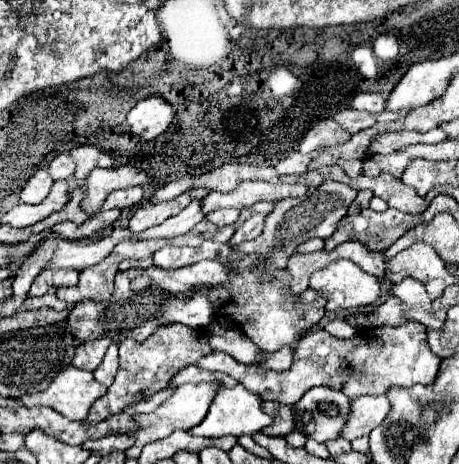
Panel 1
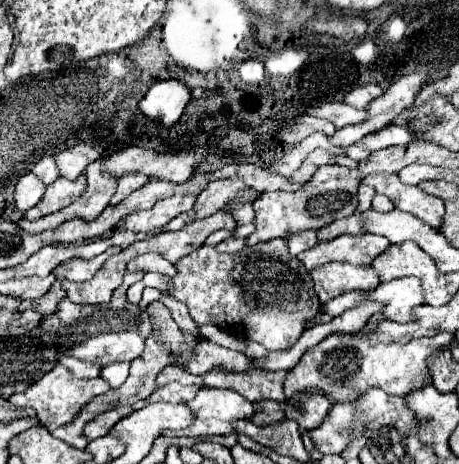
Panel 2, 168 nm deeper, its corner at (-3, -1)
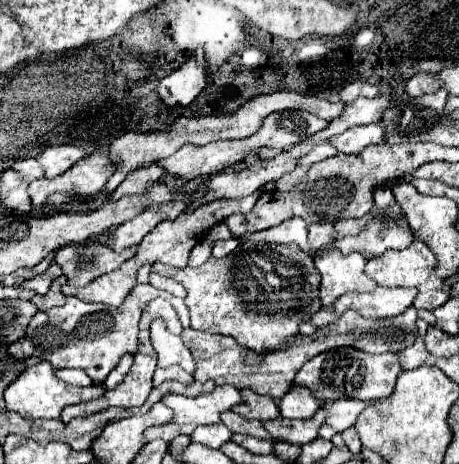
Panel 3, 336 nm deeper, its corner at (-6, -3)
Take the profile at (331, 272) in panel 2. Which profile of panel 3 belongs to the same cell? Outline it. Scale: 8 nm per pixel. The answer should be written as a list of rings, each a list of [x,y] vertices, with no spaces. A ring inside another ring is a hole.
[[[329,250],[325,256],[315,258],[315,268],[321,274],[321,302],[323,306],[331,306],[339,296],[347,292],[371,292],[377,288],[375,280],[365,274],[367,260],[353,254],[339,254],[337,250]]]

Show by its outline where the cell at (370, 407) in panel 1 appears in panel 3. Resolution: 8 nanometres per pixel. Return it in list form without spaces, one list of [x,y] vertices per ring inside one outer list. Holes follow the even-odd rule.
[[[321,408],[311,420],[287,420],[287,418],[277,418],[263,422],[265,428],[277,438],[277,440],[287,440],[291,444],[311,444],[313,440],[319,438],[319,428],[325,424],[327,410]]]

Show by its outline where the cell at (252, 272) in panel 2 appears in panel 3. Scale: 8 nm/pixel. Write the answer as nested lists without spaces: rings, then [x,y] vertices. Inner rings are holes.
[[[241,242],[237,252],[231,252],[223,258],[209,258],[205,264],[191,268],[173,268],[165,264],[155,264],[155,272],[169,276],[185,286],[187,290],[187,308],[191,312],[191,328],[207,330],[213,334],[223,334],[235,338],[245,348],[255,352],[271,352],[287,346],[291,336],[297,336],[299,324],[309,320],[319,308],[319,282],[321,276],[315,272],[313,258],[303,254],[295,244],[269,244],[269,242]]]

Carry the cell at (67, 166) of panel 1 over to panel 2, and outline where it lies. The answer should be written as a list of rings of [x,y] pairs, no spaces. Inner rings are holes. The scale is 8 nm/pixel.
[[[52,156],[40,158],[40,160],[34,164],[32,172],[34,172],[44,184],[52,184],[52,182],[56,180],[56,176],[60,176],[60,174],[56,174],[56,164],[52,162]]]

